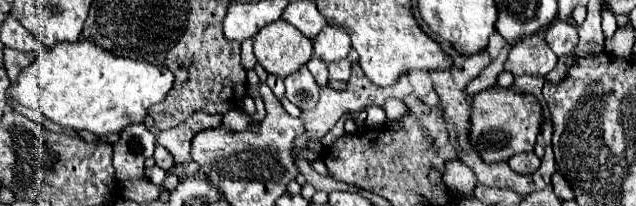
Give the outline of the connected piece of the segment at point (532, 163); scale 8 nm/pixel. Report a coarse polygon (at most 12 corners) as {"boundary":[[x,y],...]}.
{"boundary":[[522,152],[508,160],[520,174],[532,174],[540,166],[534,152]]}

